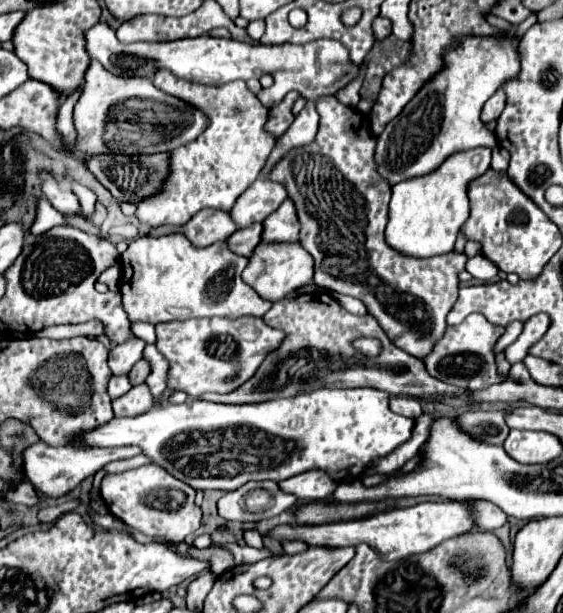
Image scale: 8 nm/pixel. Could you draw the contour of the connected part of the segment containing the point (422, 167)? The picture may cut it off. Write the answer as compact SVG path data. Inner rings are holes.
M510 31L494 37L464 35L456 47L444 51L444 71L436 73L432 81L412 97L402 113L386 125L376 145L376 165L390 185L404 179L428 175L438 169L452 153L498 145L496 135L480 121L482 105L510 79L520 73L520 39Z

